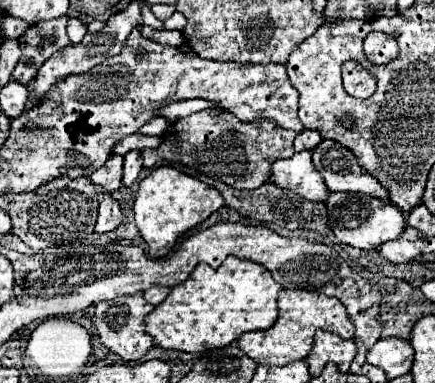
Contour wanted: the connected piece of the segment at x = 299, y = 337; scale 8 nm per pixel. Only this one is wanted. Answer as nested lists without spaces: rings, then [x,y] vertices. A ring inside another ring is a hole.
[[[282,289],[280,297],[278,297],[278,305],[280,305],[280,315],[278,315],[278,321],[270,329],[250,331],[238,339],[238,347],[248,357],[252,357],[256,363],[282,367],[292,361],[300,361],[300,359],[308,357],[308,353],[312,351],[312,337],[314,337],[316,329],[336,333],[342,339],[354,337],[354,325],[346,313],[346,307],[336,297],[328,297],[328,295],[316,293],[316,291]]]

